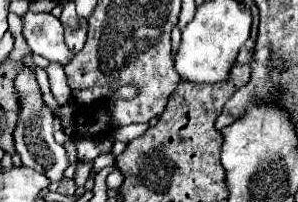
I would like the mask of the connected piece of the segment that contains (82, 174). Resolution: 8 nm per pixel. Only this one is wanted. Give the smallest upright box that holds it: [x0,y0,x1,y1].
[73,162,93,186]

